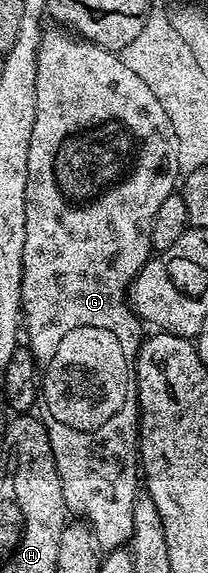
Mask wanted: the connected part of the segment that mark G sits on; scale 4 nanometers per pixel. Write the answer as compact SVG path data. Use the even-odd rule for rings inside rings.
M53 28L57 30L46 29L41 35L39 44L39 73L35 75L35 128L31 128L31 148L27 152L27 192L25 193L25 235L23 236L23 258L21 260L21 313L23 315L23 334L29 337L27 348L33 354L33 361L37 364L39 371L39 398L43 403L45 401L44 424L49 433L51 440L51 452L55 456L55 468L59 472L59 480L63 484L63 500L65 501L66 511L78 519L84 520L89 529L93 531L93 540L97 543L102 551L108 552L120 550L132 539L133 536L133 509L135 500L139 493L139 407L137 404L137 354L141 350L143 341L143 323L140 318L133 312L132 306L127 301L127 291L132 284L133 278L138 272L146 266L154 253L151 244L151 223L155 221L155 212L159 209L163 200L174 193L179 186L179 175L182 168L179 164L179 140L176 139L175 131L171 126L171 120L167 118L166 112L155 98L155 94L139 80L134 72L131 72L126 65L121 64L118 55L111 50L104 50L102 46L97 46L94 42L88 42L86 38L78 36L65 28Z

